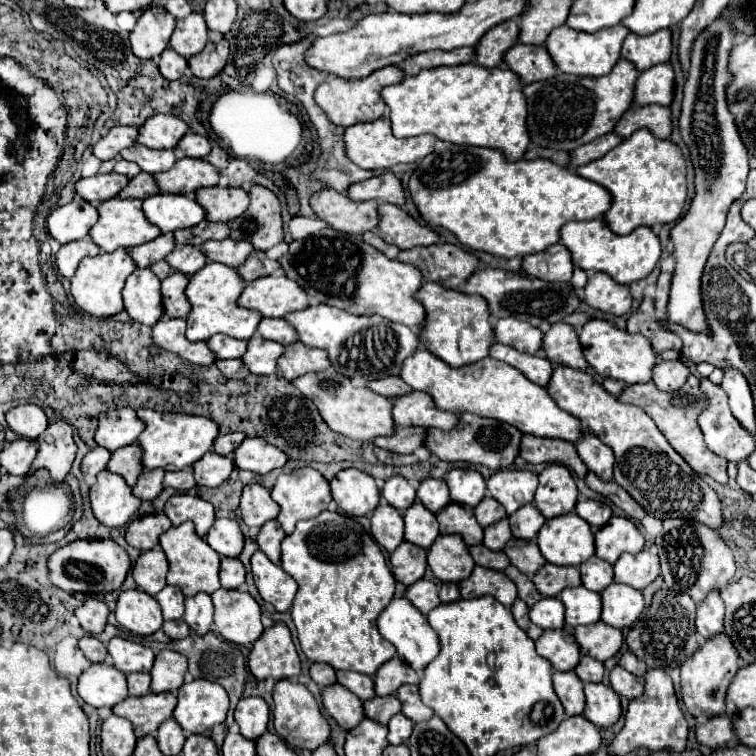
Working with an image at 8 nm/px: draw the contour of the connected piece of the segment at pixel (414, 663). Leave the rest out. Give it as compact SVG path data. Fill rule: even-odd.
M404 597L400 599L394 599L378 617L378 629L380 629L380 635L390 641L396 651L398 651L398 657L402 661L406 661L412 669L416 669L416 673L424 671L426 665L438 655L440 647L438 647L438 637L434 633L434 629L428 625L426 621L426 615L418 613L418 609L414 609L414 605L410 601L406 601Z

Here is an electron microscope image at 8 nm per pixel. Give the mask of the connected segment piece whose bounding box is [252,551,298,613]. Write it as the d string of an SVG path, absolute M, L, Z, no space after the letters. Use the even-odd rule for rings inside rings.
M262 551L252 555L252 575L258 593L266 603L272 603L280 613L292 607L298 583L282 567L274 565Z

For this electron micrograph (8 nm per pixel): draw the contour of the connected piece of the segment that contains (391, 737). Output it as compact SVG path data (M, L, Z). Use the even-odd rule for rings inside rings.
M398 713L388 723L388 743L390 745L406 743L410 739L410 735L412 735L412 727L414 727L414 723L408 717L404 717L402 713Z

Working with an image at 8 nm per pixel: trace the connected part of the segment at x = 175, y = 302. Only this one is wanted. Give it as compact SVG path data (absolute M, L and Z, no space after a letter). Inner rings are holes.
M174 271L162 281L162 303L166 317L182 317L186 319L192 305L184 293L188 285L188 275Z

